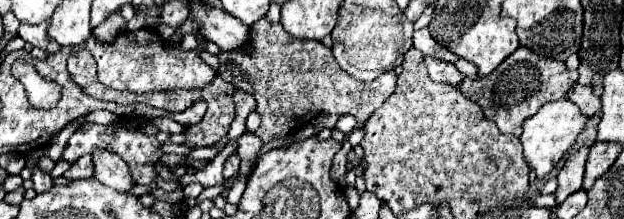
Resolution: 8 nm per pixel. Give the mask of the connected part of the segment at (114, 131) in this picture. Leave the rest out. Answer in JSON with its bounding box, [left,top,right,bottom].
[63,124,163,184]

